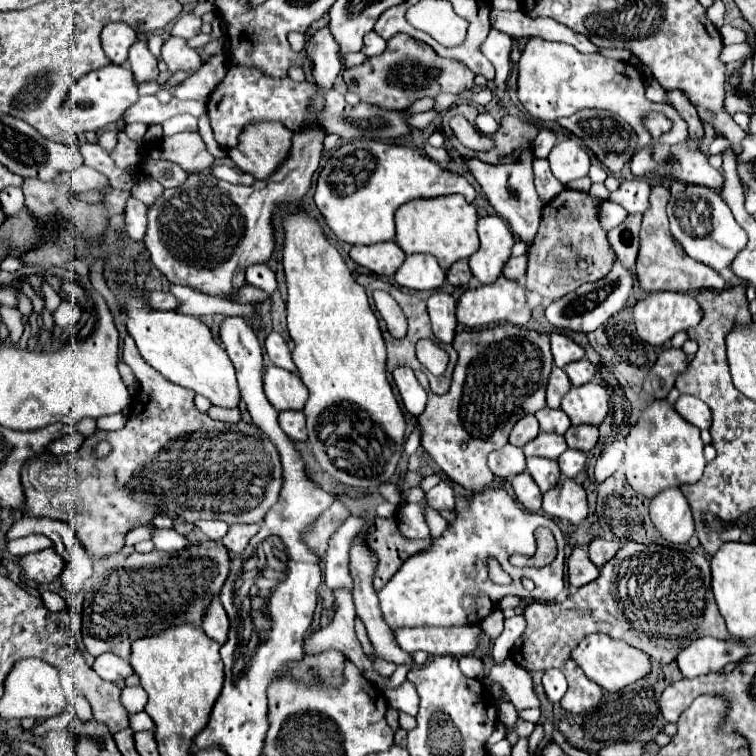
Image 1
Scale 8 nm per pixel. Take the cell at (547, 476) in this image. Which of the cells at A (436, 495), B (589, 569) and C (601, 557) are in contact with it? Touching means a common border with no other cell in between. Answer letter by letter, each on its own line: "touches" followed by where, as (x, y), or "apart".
A: apart
B: apart
C: apart

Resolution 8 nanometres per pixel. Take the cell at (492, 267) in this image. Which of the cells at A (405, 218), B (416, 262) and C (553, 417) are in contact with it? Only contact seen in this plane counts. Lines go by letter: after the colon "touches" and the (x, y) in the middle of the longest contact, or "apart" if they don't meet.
A: touches (478, 237)
B: apart
C: apart

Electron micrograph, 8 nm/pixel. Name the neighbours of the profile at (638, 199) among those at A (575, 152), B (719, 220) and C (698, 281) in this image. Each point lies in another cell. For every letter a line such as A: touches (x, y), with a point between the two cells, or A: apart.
A: apart
B: apart
C: touches (649, 199)

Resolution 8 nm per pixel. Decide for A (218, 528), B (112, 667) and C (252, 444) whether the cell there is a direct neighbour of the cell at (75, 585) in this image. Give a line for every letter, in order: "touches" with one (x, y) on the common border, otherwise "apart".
A: apart
B: apart
C: touches (69, 525)

